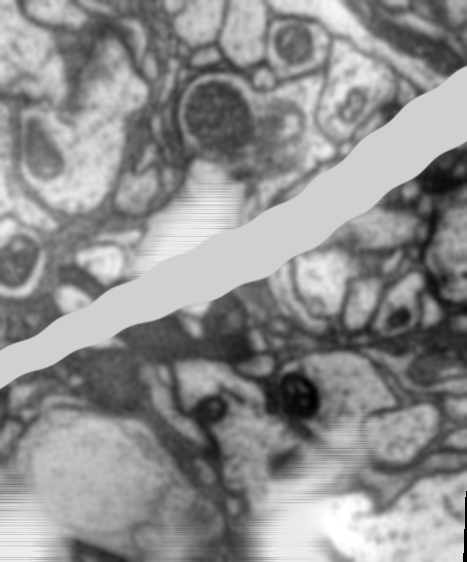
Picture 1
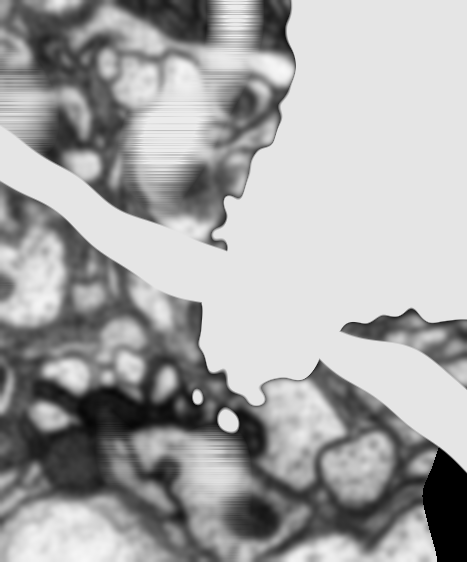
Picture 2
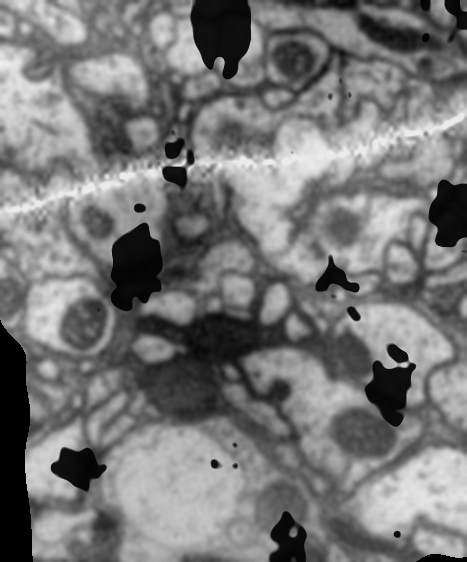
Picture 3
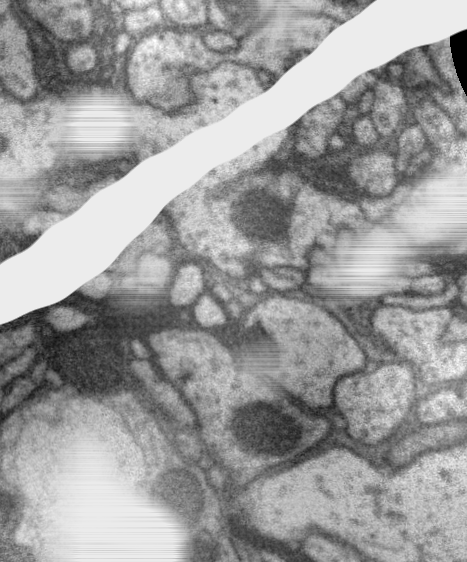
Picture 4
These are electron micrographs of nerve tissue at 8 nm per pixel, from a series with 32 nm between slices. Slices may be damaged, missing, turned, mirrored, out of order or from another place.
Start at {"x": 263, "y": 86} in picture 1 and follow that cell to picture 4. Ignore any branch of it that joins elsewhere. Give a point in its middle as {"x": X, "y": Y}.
{"x": 219, "y": 42}

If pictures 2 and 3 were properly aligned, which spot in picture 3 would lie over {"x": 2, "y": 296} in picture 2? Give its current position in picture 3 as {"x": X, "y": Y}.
{"x": 102, "y": 232}

